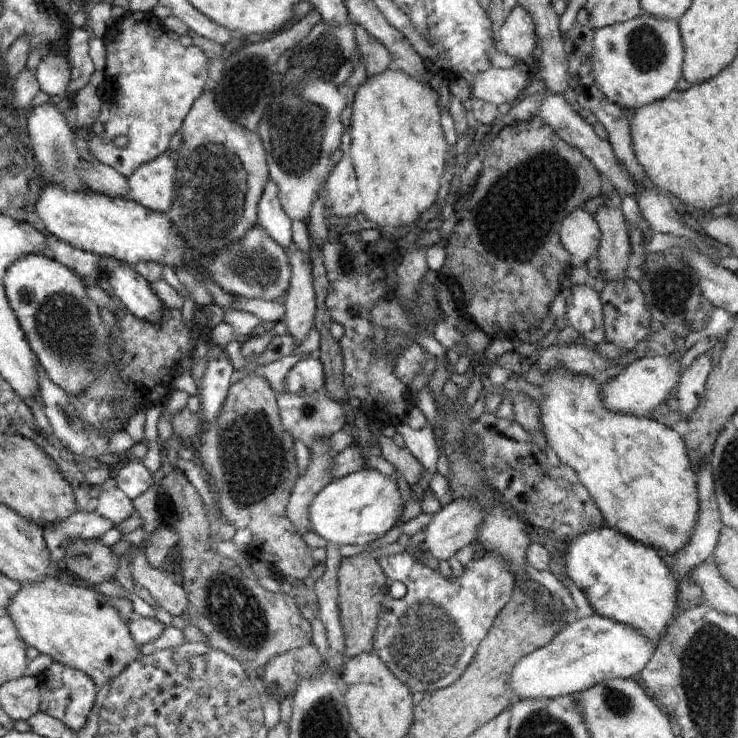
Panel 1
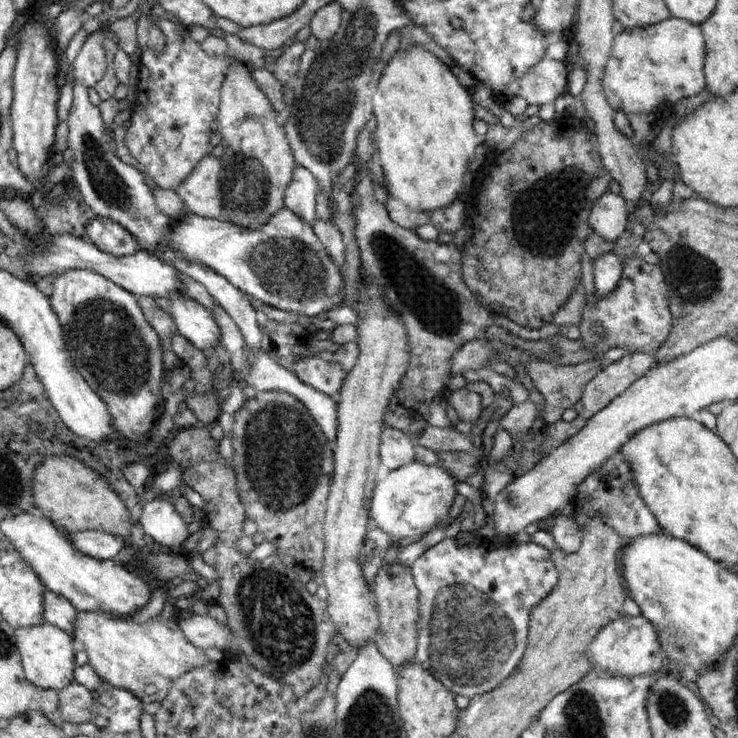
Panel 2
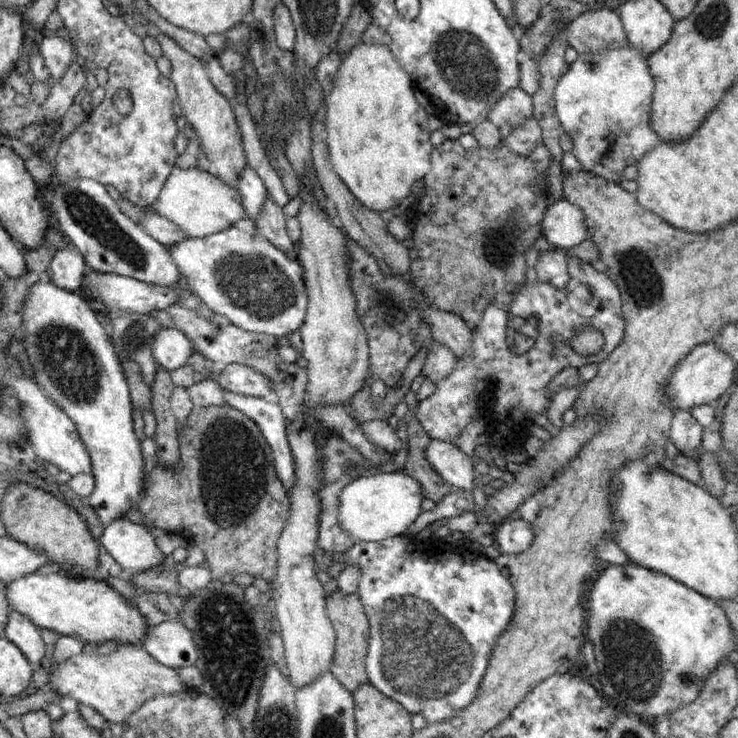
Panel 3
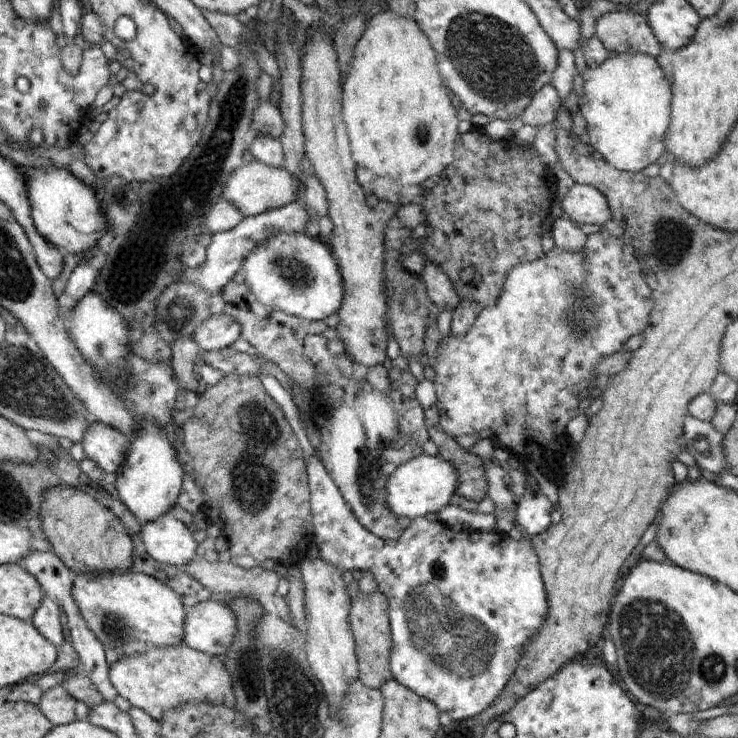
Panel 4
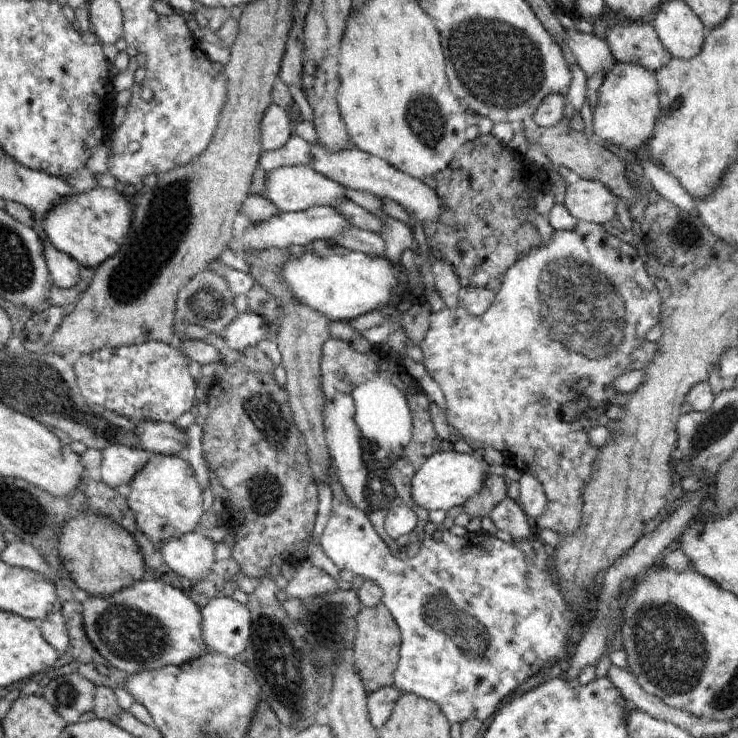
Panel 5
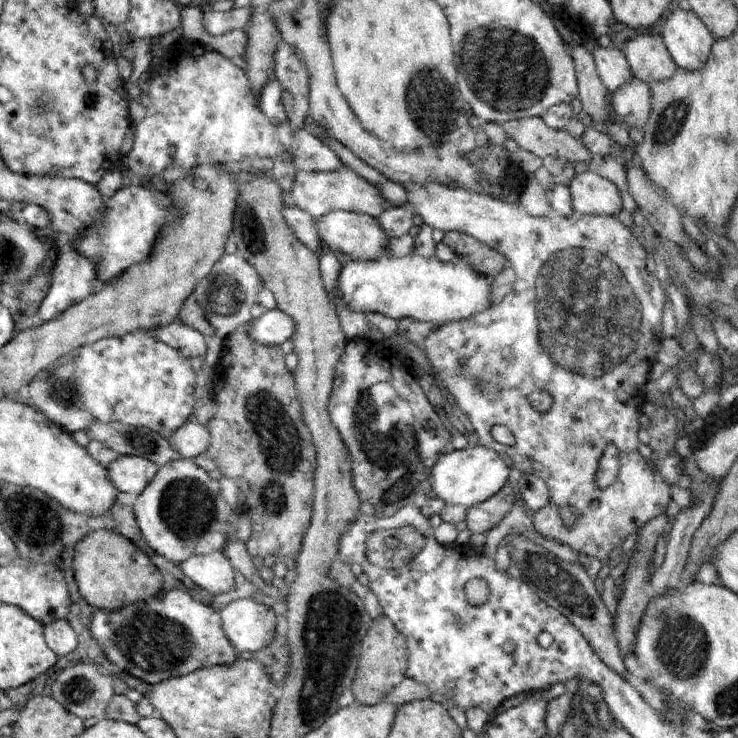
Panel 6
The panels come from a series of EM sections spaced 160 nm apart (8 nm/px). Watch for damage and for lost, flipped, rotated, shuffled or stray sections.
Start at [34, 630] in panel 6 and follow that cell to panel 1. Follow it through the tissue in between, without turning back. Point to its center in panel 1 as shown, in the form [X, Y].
[0, 649]

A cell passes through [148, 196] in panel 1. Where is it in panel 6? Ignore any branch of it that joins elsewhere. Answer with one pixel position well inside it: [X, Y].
[319, 193]

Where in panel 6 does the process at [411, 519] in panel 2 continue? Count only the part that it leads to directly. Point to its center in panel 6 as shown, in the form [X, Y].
[468, 477]

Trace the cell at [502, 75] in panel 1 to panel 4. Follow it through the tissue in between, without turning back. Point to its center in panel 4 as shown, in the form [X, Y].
[543, 109]

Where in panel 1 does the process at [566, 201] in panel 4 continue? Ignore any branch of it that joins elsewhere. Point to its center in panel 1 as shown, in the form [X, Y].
[580, 235]

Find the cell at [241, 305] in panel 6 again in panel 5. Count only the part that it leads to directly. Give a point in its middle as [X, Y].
[208, 300]

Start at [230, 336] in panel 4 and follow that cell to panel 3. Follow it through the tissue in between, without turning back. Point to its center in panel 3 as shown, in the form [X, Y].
[172, 349]

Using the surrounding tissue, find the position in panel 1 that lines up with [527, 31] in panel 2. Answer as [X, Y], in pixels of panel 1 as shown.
[503, 34]

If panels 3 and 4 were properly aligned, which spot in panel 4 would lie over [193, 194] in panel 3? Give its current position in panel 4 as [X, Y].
[214, 178]

